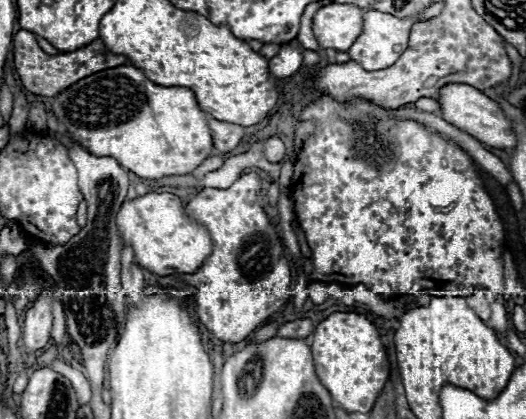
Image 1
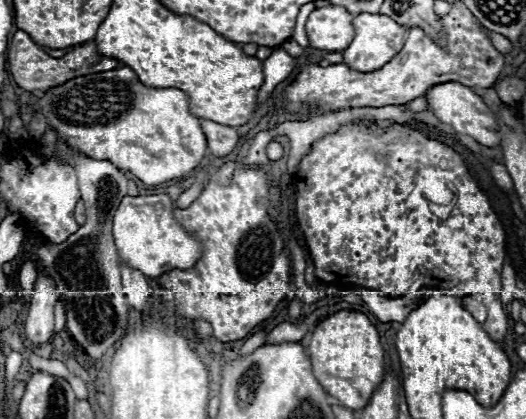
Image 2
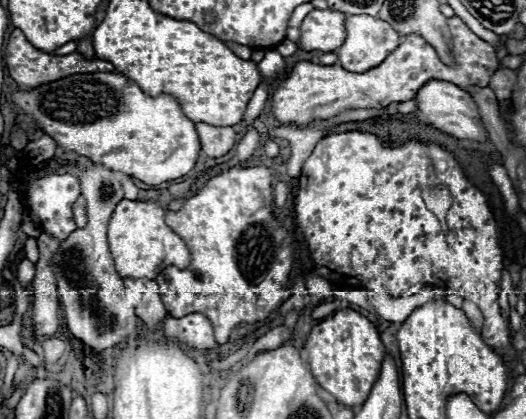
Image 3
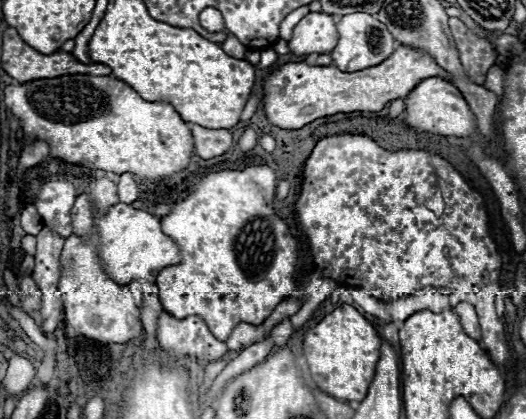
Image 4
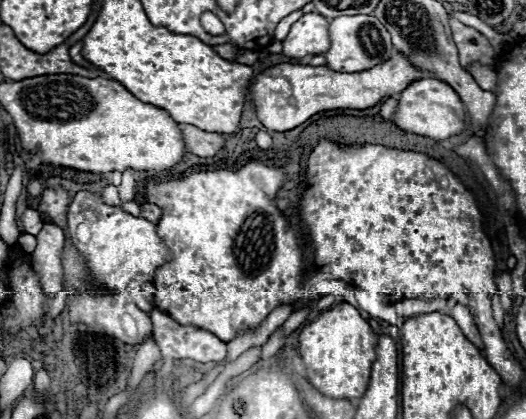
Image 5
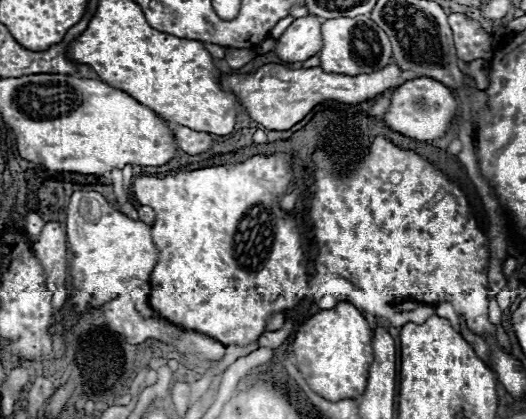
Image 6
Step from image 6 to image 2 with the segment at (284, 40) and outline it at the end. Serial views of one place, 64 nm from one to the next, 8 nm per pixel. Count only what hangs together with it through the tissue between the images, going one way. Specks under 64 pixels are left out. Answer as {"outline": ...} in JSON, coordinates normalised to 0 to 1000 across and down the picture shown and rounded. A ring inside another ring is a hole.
{"outline":[[[654,14],[601,19],[582,53],[593,115],[620,124],[658,119],[673,95],[673,43],[677,33],[662,29]]]}

